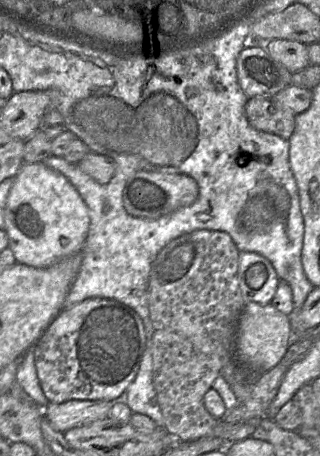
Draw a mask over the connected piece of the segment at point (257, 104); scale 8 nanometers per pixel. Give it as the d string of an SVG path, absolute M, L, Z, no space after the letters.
M249 98L245 115L250 125L263 132L272 133L289 140L295 129L295 116L272 98Z

